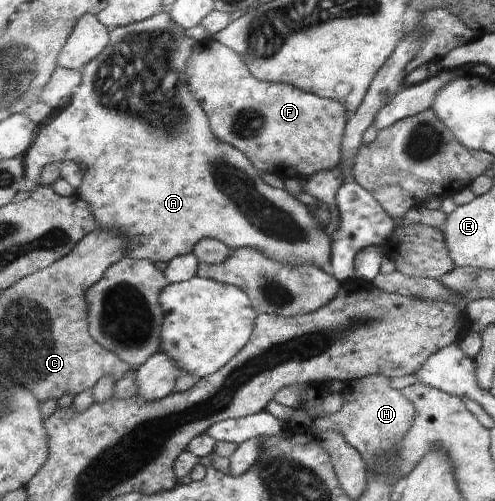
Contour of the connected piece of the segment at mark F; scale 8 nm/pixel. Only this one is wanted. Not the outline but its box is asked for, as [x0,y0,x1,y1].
[185,38,350,180]

